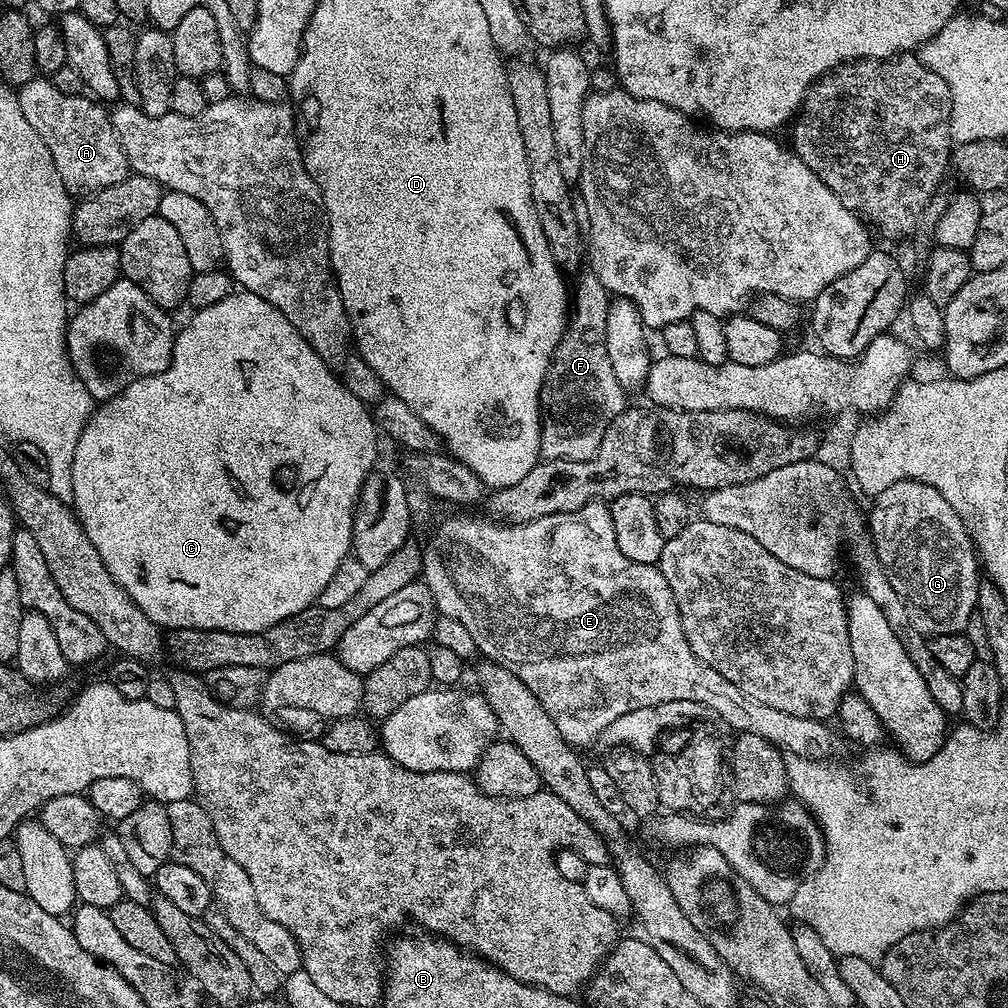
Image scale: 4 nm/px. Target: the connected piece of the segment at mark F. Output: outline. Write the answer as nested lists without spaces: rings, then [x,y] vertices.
[[[590,266],[581,267],[575,273],[574,279],[576,282],[572,284],[573,298],[568,328],[555,348],[547,378],[544,379],[540,391],[540,453],[544,460],[588,461],[597,453],[598,446],[614,418],[620,416],[628,406],[627,393],[615,377],[614,366],[611,365],[606,347],[606,314],[612,301],[611,295]]]

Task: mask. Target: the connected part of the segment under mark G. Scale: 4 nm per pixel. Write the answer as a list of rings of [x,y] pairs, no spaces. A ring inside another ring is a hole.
[[[903,480],[894,482],[894,486],[886,486],[886,490],[882,490],[882,494],[878,494],[871,504],[872,544],[890,584],[905,603],[913,629],[925,638],[951,632],[963,633],[968,627],[968,620],[976,612],[982,579],[976,545],[964,519],[956,513],[954,506],[950,506],[950,502],[946,502],[946,498],[942,498],[938,490],[934,490],[934,486],[926,486],[917,480]]]

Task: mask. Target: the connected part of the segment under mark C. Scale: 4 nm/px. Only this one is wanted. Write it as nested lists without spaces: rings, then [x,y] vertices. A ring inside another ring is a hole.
[[[233,290],[226,298],[222,298],[222,302],[214,302],[214,306],[199,309],[195,315],[196,317],[193,318],[189,328],[179,329],[176,332],[176,345],[172,347],[172,361],[166,370],[136,380],[126,390],[122,390],[122,394],[118,394],[112,400],[103,401],[93,411],[91,418],[88,419],[82,430],[82,438],[78,438],[78,446],[74,448],[70,504],[77,517],[82,521],[84,532],[90,538],[90,542],[94,542],[94,550],[98,550],[98,558],[102,558],[104,568],[114,578],[114,582],[118,582],[118,586],[135,602],[138,610],[142,610],[142,614],[146,614],[146,618],[150,618],[150,622],[154,622],[162,630],[197,628],[198,630],[226,630],[227,632],[261,632],[302,610],[313,607],[319,601],[322,590],[326,590],[330,578],[334,578],[334,572],[338,570],[338,566],[342,566],[342,562],[349,559],[352,552],[354,509],[361,503],[364,486],[377,467],[376,436],[378,437],[378,429],[369,405],[365,404],[363,400],[354,398],[354,394],[350,394],[350,390],[346,390],[344,381],[340,379],[339,375],[328,369],[330,367],[329,361],[323,360],[314,350],[314,346],[310,346],[310,342],[306,342],[306,338],[302,338],[302,334],[298,334],[298,330],[294,330],[290,318],[286,318],[286,314],[282,314],[282,310],[278,310],[266,298],[253,292]]]

